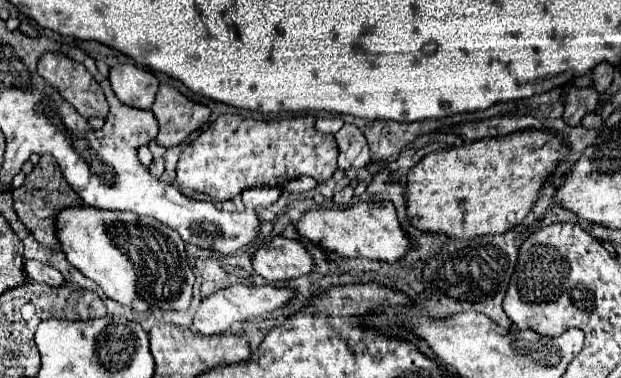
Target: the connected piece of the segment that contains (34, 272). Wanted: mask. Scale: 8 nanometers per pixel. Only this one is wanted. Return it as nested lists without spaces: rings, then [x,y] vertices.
[[[25,260],[25,274],[29,280],[35,282],[45,282],[49,286],[61,286],[65,280],[59,274],[59,270],[55,270],[49,264],[43,264],[39,260]]]

